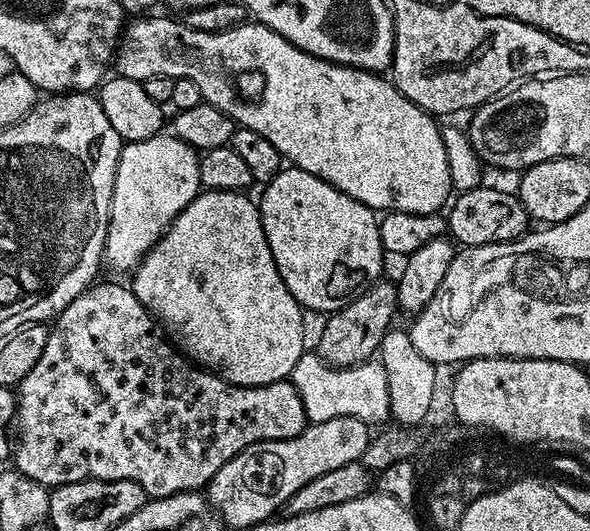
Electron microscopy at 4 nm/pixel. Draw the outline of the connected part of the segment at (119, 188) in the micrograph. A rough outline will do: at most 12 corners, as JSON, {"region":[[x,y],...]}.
{"region":[[171,132],[124,142],[103,261],[135,271],[201,193]]}

